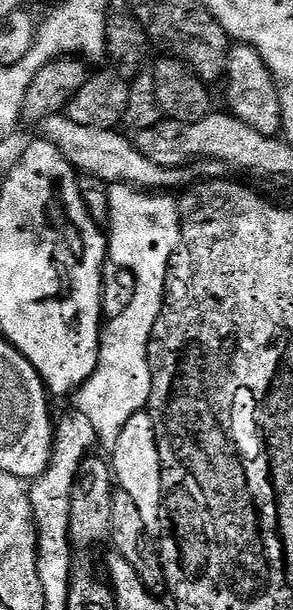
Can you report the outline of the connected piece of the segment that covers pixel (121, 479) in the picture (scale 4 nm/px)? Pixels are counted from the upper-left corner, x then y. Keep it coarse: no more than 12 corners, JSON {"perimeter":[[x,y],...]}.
{"perimeter":[[153,414],[126,422],[110,464],[145,530],[161,528],[160,442]]}

